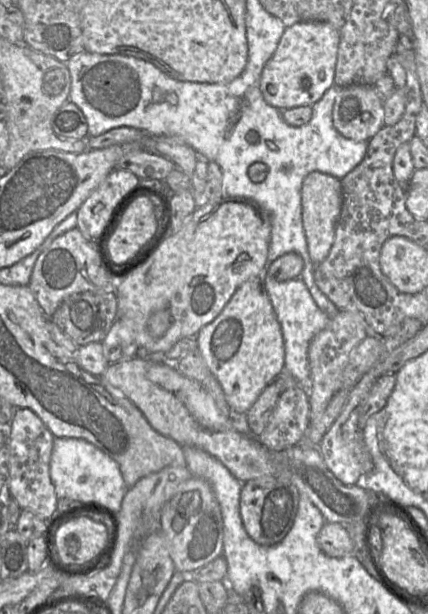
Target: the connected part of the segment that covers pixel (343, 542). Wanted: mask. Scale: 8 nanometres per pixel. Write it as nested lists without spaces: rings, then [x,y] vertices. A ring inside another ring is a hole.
[[[326,522],[317,536],[317,542],[329,557],[340,558],[353,553],[353,540],[347,527],[340,523]]]

